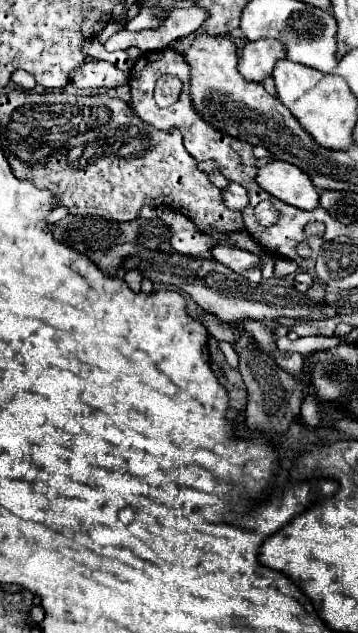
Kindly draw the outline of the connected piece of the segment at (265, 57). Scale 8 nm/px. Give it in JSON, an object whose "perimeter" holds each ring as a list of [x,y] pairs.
{"perimeter":[[[276,39],[248,41],[238,59],[238,71],[248,81],[262,83],[266,79],[266,69],[274,69],[274,63],[284,57],[284,45]]]}

